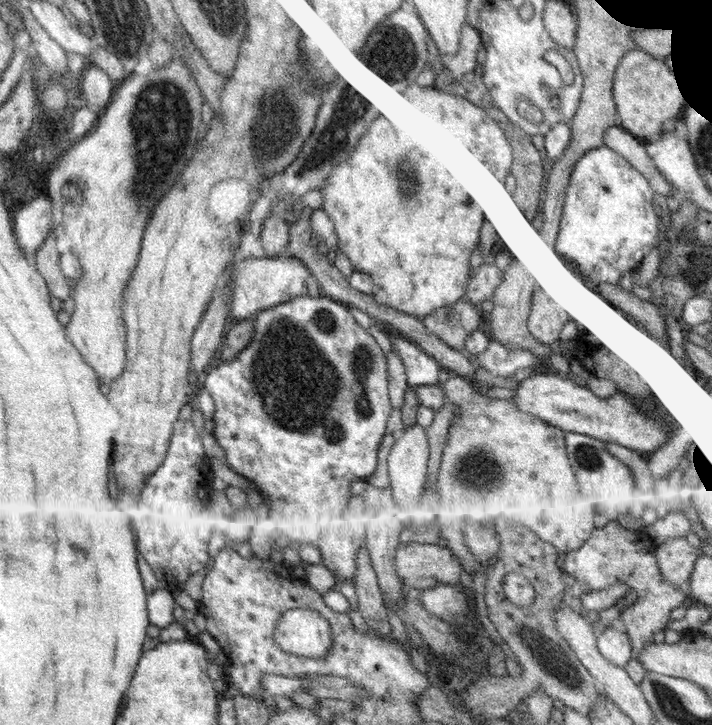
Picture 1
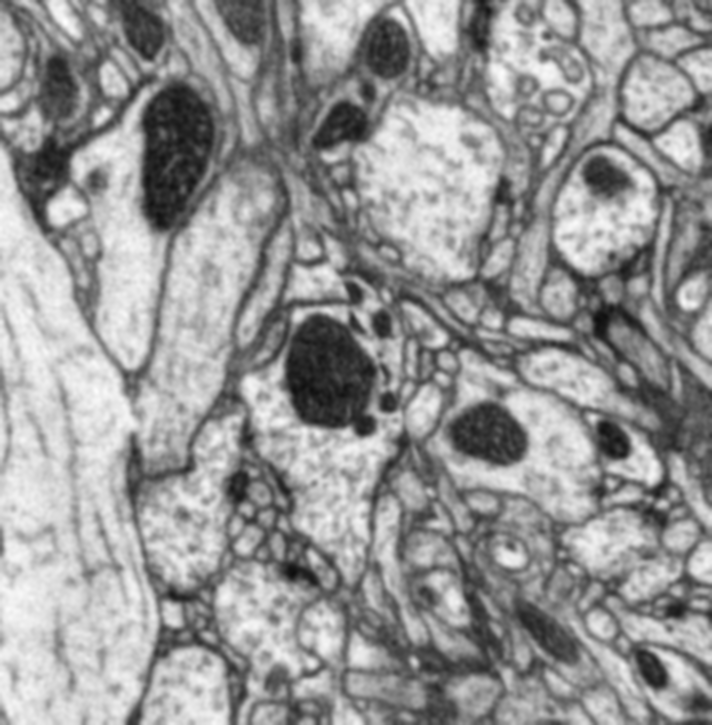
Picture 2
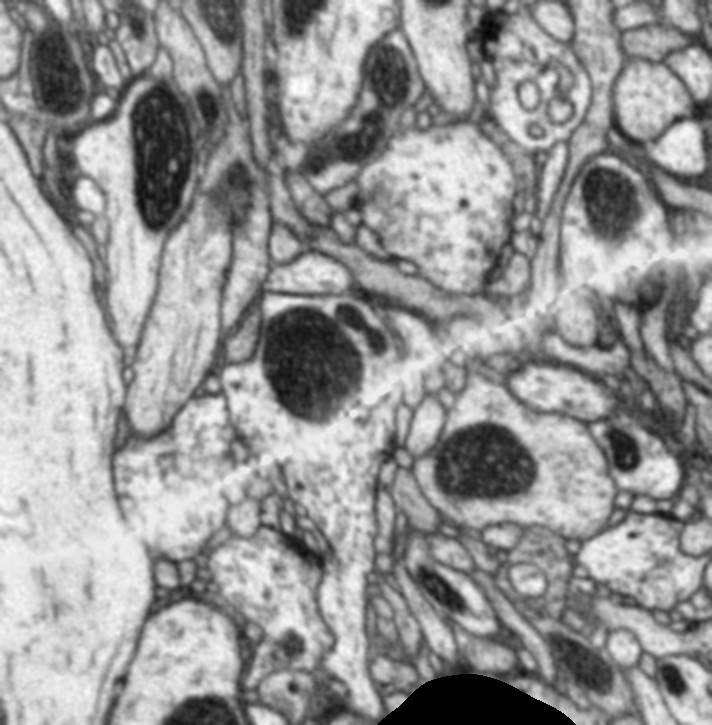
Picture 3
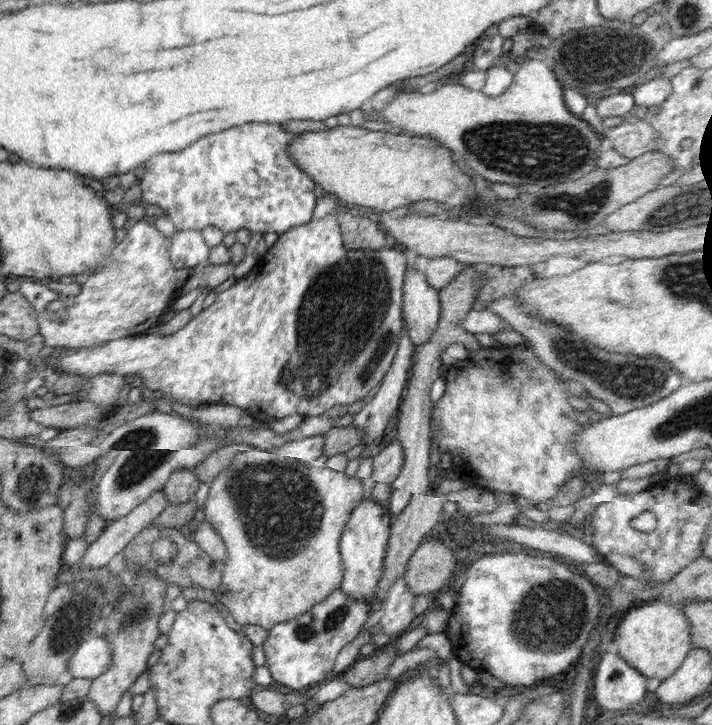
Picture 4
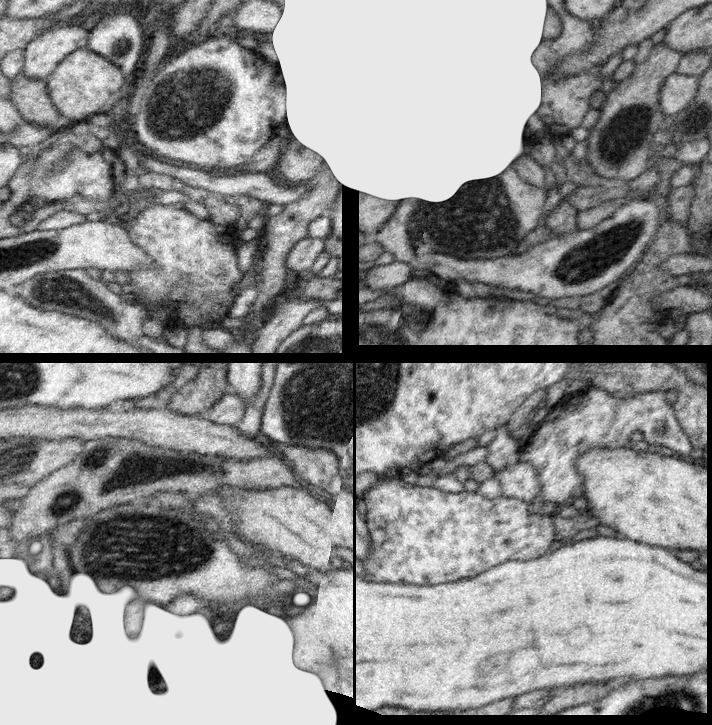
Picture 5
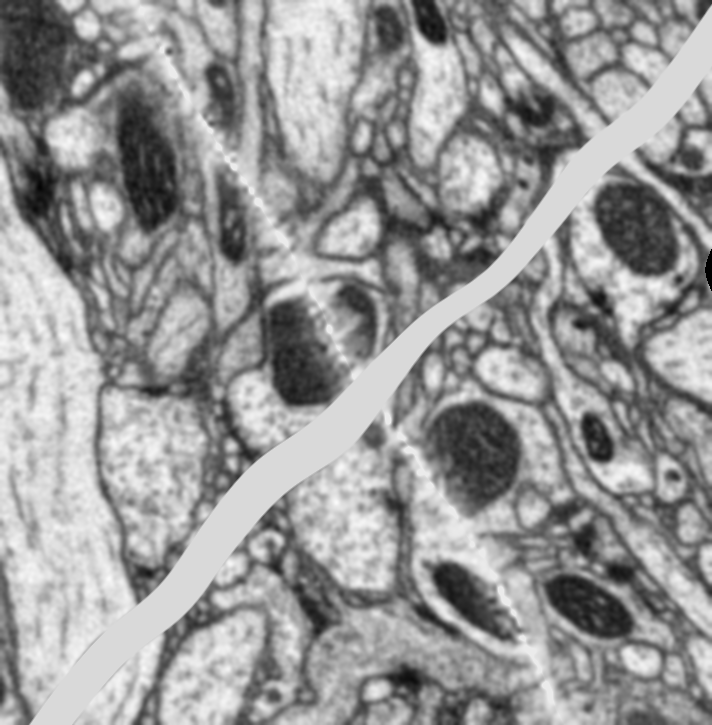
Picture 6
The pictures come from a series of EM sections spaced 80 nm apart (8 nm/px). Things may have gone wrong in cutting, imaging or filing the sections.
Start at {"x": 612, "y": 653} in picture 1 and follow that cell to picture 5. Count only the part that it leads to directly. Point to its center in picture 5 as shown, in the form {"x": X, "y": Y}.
{"x": 680, "y": 89}

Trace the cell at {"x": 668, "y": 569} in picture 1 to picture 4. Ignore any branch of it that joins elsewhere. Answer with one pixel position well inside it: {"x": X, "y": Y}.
{"x": 233, "y": 717}

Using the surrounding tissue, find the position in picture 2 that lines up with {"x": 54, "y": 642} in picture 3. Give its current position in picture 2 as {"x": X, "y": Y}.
{"x": 76, "y": 682}

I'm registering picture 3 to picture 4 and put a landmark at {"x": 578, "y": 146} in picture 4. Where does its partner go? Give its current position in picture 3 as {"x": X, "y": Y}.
{"x": 151, "y": 108}

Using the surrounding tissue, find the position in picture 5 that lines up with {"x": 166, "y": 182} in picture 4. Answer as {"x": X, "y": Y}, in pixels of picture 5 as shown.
{"x": 527, "y": 536}

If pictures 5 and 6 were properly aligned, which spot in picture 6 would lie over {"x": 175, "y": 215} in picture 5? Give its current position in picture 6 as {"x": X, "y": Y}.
{"x": 493, "y": 171}

